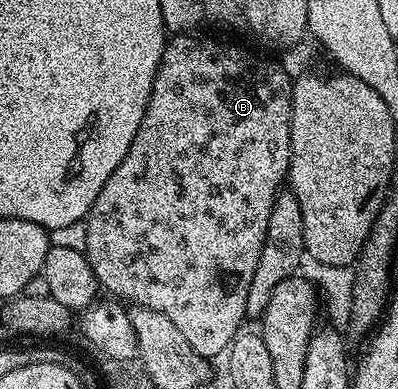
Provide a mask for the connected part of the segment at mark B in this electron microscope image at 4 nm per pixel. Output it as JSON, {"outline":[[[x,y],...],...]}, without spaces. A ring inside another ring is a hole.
{"outline":[[[178,33],[167,42],[156,81],[152,85],[152,97],[148,101],[144,121],[140,121],[140,129],[136,129],[136,137],[124,161],[120,161],[120,165],[116,165],[116,173],[104,181],[100,197],[96,197],[92,209],[86,214],[84,252],[103,292],[111,291],[114,294],[111,296],[135,307],[147,307],[164,313],[164,317],[168,317],[168,321],[172,321],[172,325],[176,325],[176,329],[188,337],[188,345],[192,345],[196,353],[213,360],[214,355],[221,356],[243,330],[242,319],[247,318],[248,285],[252,285],[252,273],[256,273],[256,261],[260,261],[268,217],[272,213],[274,198],[283,190],[290,173],[290,118],[294,84],[292,75],[274,63],[241,63],[234,59],[232,52],[218,51],[216,44],[198,37],[194,33]]]}

